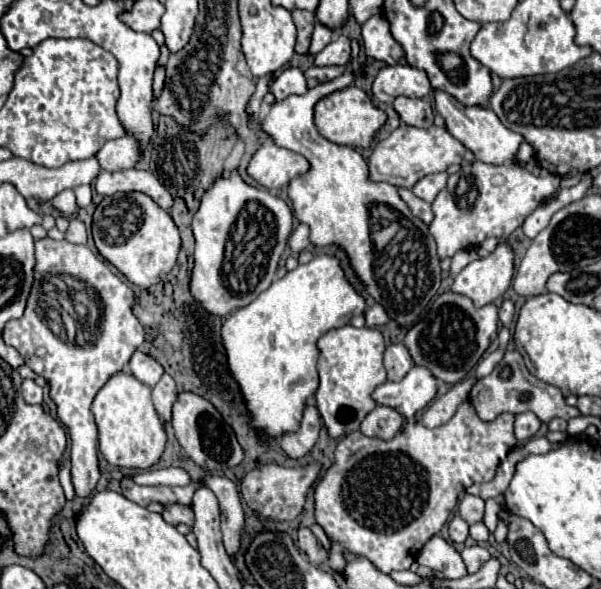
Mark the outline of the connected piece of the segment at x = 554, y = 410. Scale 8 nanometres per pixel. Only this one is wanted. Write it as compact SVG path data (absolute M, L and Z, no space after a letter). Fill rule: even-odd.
M517 350L513 352L505 352L503 354L503 360L493 368L493 372L485 378L481 378L479 382L475 382L475 386L471 388L469 392L469 402L475 406L477 414L481 420L485 422L491 422L495 420L501 412L511 412L511 414L521 414L521 412L533 412L541 422L551 422L553 418L573 418L573 416L579 416L579 410L577 408L567 408L565 404L565 398L561 394L559 388L555 386L549 386L549 384L543 384L543 388L535 382L531 382L527 378L527 374L523 372L523 360L521 360L521 354Z

